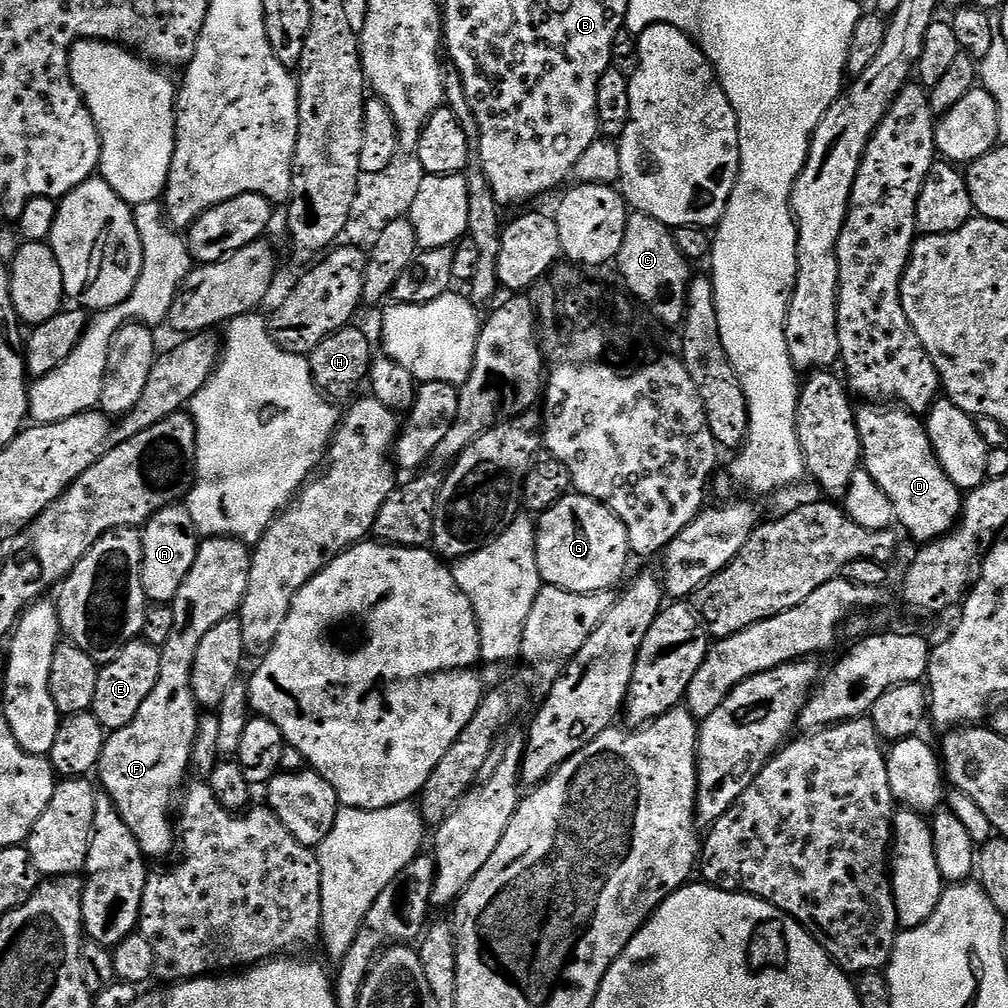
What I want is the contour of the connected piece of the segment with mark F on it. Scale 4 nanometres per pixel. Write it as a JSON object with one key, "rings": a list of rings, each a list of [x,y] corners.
{"rings":[[[209,536],[197,543],[194,564],[190,566],[184,581],[178,586],[176,597],[172,599],[170,605],[174,626],[170,630],[170,636],[160,648],[160,665],[154,688],[150,690],[146,702],[138,706],[138,714],[134,714],[131,722],[115,729],[105,739],[98,765],[99,787],[114,802],[122,822],[126,822],[130,834],[136,839],[145,857],[164,856],[171,848],[173,851],[174,824],[171,819],[168,821],[168,807],[172,804],[172,791],[176,787],[177,789],[181,787],[180,782],[184,774],[189,773],[192,744],[197,736],[198,705],[190,682],[194,650],[198,650],[198,642],[202,640],[202,634],[206,634],[206,630],[239,613],[240,603],[246,594],[251,561],[252,553],[249,545],[242,540],[235,540],[233,536]]]}

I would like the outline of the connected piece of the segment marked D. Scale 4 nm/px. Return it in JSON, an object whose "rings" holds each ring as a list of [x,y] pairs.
{"rings":[[[864,402],[855,409],[855,422],[860,451],[862,453],[862,468],[868,472],[873,482],[880,487],[889,502],[892,503],[892,515],[895,523],[900,523],[914,539],[919,542],[936,540],[940,536],[947,536],[952,531],[960,516],[962,503],[961,489],[946,478],[940,463],[930,446],[928,429],[925,421],[919,415],[913,414],[903,406],[893,406],[888,402]]]}

